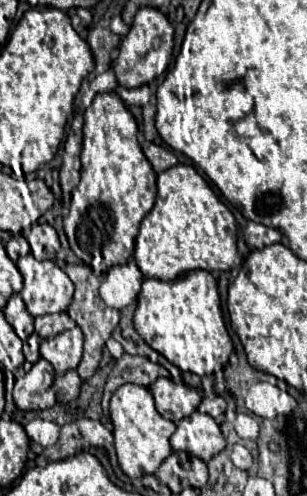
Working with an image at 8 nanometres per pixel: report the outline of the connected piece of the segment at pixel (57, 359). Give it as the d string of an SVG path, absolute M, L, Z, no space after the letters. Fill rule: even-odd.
M72 328L66 332L56 334L54 338L46 338L40 344L40 354L52 366L56 376L66 374L68 370L76 368L82 358L82 332L80 328Z

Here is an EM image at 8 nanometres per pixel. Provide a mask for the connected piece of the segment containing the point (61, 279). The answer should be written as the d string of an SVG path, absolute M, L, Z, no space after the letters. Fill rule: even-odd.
M28 254L18 260L18 270L24 276L20 296L32 316L64 312L70 306L74 284L52 260L38 262L32 254Z

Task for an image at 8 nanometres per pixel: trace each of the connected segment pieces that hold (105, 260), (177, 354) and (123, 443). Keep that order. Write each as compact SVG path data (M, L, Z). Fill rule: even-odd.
M104 92L96 94L92 104L84 112L84 142L82 142L82 178L76 188L76 194L72 194L70 212L64 218L64 230L70 242L72 252L90 264L90 268L102 276L106 274L114 264L124 264L134 254L134 240L138 236L138 228L142 218L150 212L154 206L157 195L157 174L152 164L146 160L140 144L138 144L138 126L128 110L128 106L122 102L122 98L116 92Z
M192 270L172 282L144 280L134 312L134 328L148 346L166 356L174 366L198 376L222 370L234 350L224 324L216 280L206 270Z
M136 384L120 386L110 400L110 418L114 422L114 440L116 440L116 454L120 468L130 476L138 478L144 474L154 474L158 466L172 454L170 436L174 434L176 426L172 420L160 416L154 408L154 398L148 388Z

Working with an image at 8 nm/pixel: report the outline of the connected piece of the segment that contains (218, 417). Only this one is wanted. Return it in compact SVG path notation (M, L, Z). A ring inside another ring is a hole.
M214 396L214 398L204 398L198 406L198 412L210 414L216 422L224 420L224 410L226 410L226 400L222 396Z

